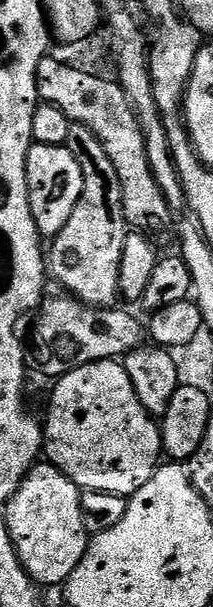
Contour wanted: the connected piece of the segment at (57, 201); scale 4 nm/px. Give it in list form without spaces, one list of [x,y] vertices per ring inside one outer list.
[[[35,142],[29,148],[27,183],[33,220],[37,224],[39,233],[44,239],[54,240],[61,232],[61,228],[65,228],[69,216],[73,216],[73,208],[77,208],[77,200],[83,191],[81,164],[77,164],[77,156],[73,156],[73,152],[69,152],[65,144],[54,146]]]

